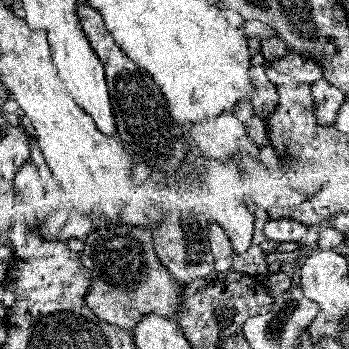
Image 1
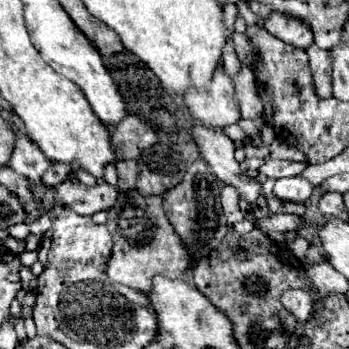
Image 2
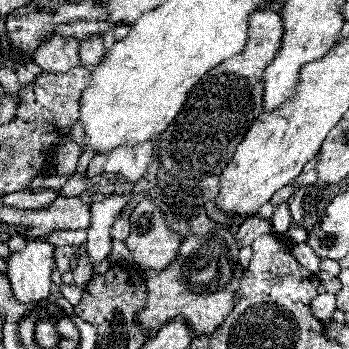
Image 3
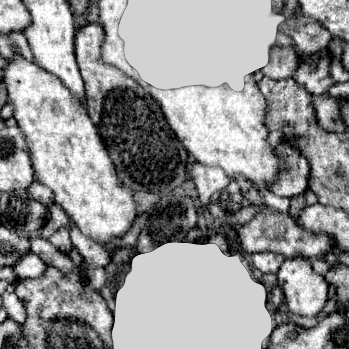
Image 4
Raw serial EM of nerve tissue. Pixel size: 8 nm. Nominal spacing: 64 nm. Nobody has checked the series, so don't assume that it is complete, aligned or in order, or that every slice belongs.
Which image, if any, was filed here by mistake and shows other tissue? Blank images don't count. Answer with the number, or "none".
none

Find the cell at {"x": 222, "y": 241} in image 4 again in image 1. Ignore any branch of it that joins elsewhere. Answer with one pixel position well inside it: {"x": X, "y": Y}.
{"x": 219, "y": 246}

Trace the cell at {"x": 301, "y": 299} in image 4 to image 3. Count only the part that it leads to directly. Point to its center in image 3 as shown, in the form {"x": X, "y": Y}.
{"x": 29, "y": 272}

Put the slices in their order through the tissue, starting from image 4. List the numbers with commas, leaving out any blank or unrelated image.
4, 3, 1, 2

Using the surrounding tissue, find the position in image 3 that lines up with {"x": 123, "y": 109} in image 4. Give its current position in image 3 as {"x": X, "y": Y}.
{"x": 225, "y": 94}

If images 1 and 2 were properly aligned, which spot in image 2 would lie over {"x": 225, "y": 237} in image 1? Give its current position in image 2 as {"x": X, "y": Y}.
{"x": 237, "y": 198}

